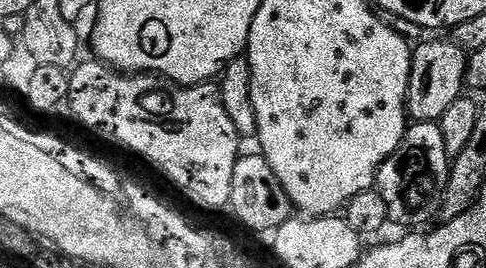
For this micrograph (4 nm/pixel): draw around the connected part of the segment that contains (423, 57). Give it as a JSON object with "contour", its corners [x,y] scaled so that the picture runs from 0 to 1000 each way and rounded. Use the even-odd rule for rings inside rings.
{"contour":[[[895,134],[889,157],[870,157],[852,175],[846,209],[846,295],[842,299],[842,343],[837,347],[837,418],[848,459],[856,455],[901,455],[916,403],[932,388],[955,347],[961,302],[963,190],[955,187],[942,157],[922,149],[912,134]]]}

